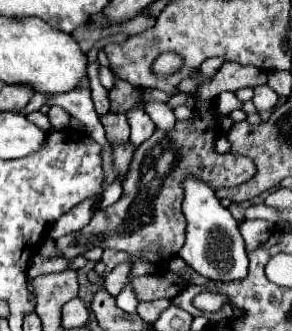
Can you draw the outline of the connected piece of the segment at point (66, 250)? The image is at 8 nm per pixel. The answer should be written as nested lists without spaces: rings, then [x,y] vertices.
[[[224,62],[218,74],[198,88],[198,96],[204,100],[204,104],[198,112],[194,112],[192,120],[178,122],[170,132],[156,130],[146,142],[142,142],[136,148],[130,172],[122,180],[124,196],[104,212],[96,212],[82,230],[56,238],[56,250],[64,258],[76,258],[94,246],[116,248],[136,258],[146,258],[154,264],[168,262],[172,256],[176,256],[184,244],[186,232],[186,218],[180,210],[182,178],[186,174],[194,174],[216,190],[220,186],[238,186],[250,180],[256,172],[254,164],[246,156],[218,154],[214,150],[214,138],[220,136],[220,124],[212,116],[212,104],[222,90],[238,90],[246,86],[254,88],[260,84],[266,84],[266,72],[254,66]]]

